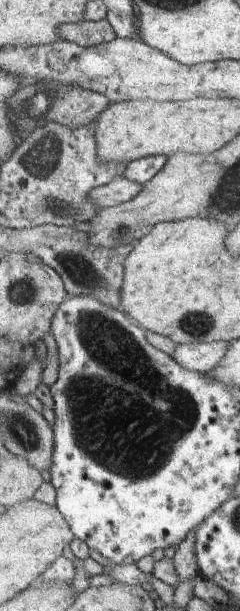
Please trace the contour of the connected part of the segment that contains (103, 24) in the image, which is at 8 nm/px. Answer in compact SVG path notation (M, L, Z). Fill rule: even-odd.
M108 19L83 20L78 23L65 23L58 29L61 39L77 43L82 47L94 47L101 43L114 41L118 35Z

